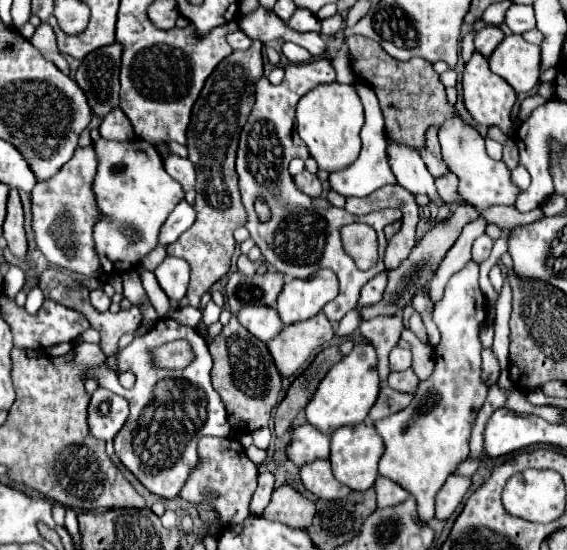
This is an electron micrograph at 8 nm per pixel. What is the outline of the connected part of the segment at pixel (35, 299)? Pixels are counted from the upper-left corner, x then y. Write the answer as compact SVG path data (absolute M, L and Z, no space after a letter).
M33 286L33 290L29 290L29 294L27 294L25 310L27 310L27 312L31 312L31 314L35 314L35 312L39 310L39 306L43 304L43 300L45 300L45 296L43 296L41 288L39 288L39 286Z

